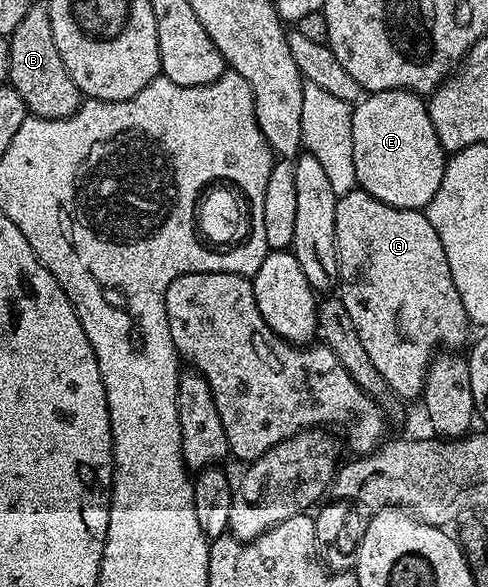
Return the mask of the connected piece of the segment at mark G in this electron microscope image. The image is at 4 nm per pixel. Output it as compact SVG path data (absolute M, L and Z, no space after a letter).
M356 188L350 190L348 194L341 194L337 197L337 212L335 213L335 247L337 248L337 264L339 265L339 284L337 287L337 297L345 304L345 312L349 312L349 317L353 320L354 327L357 328L357 336L361 336L361 344L365 348L365 353L369 360L373 360L377 372L385 376L385 384L394 394L399 395L404 400L410 398L418 399L423 393L423 381L427 375L427 365L431 362L436 353L438 342L444 342L444 347L459 348L467 338L469 323L465 316L465 308L461 308L461 298L457 296L457 288L453 284L453 276L449 272L449 260L445 260L445 248L441 248L441 240L437 232L433 232L433 224L429 224L426 213L422 209L406 210L405 208L391 207L381 200L375 199L369 192Z

